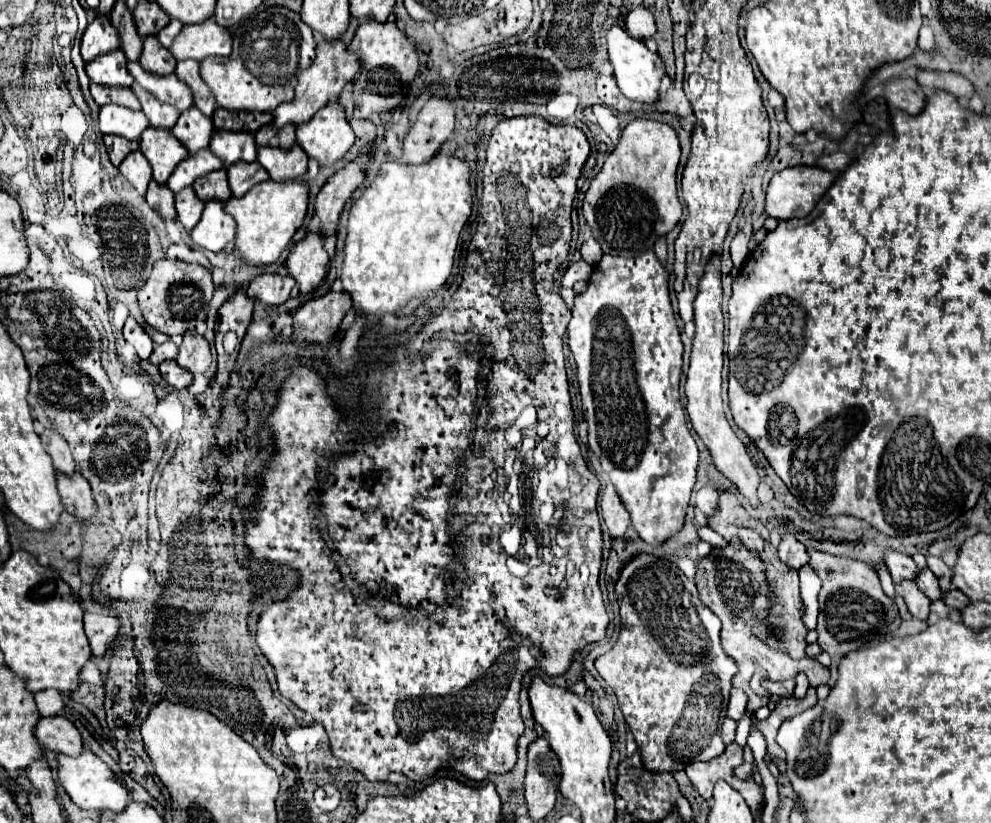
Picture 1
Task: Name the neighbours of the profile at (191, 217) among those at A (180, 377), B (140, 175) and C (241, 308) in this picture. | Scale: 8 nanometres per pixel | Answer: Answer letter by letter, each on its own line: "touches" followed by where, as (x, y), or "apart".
A: apart
B: apart
C: apart

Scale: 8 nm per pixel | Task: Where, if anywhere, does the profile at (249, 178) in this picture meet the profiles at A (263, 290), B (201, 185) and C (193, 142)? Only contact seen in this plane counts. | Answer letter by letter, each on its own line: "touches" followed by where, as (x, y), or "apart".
A: apart
B: touches (228, 182)
C: apart

